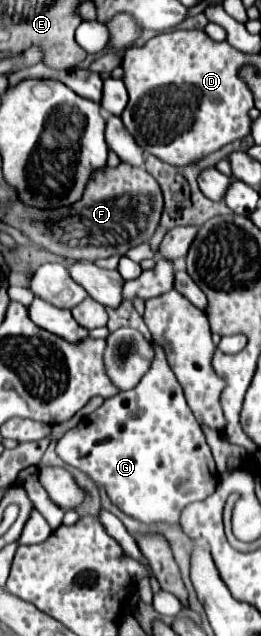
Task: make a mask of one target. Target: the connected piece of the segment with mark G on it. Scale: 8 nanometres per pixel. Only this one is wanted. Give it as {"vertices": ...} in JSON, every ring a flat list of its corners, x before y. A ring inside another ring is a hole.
{"vertices":[[153,343,155,359,137,387,129,391,121,391,115,397,105,399,105,403,93,411,89,417,79,421,77,427,69,429,57,441,57,455,71,467,87,473,99,487,105,487,109,499,127,515,143,521,179,521,179,515,185,505,193,501,207,499,217,485,217,469,211,455,211,449,205,441,205,433,197,423,193,411,189,409,183,389,171,373,167,363,167,353,159,343]]}

